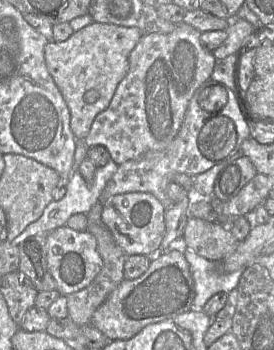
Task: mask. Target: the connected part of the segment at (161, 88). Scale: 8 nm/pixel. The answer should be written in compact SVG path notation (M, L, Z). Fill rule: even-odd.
M184 22L175 24L175 29L168 34L143 34L130 52L128 72L118 84L109 106L94 118L83 140L85 145L105 147L117 165L168 147L181 127L191 98L201 84L211 79L216 62L212 52L202 46L200 36L200 31Z

